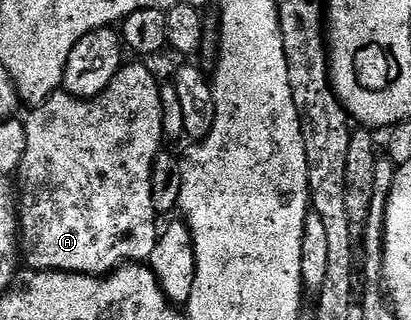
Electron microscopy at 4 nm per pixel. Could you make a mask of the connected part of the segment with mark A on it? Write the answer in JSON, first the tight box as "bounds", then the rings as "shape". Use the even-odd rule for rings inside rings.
{"bounds":[17,64,165,275],"shape":[[[124,64],[123,68],[105,87],[98,97],[80,99],[72,97],[66,91],[56,91],[42,105],[32,108],[25,117],[27,146],[17,170],[21,182],[21,204],[19,205],[19,224],[21,226],[21,257],[32,270],[54,269],[61,273],[85,273],[88,275],[106,275],[119,268],[121,263],[143,263],[151,256],[161,234],[160,226],[155,226],[155,185],[151,176],[155,173],[155,160],[159,157],[159,148],[165,144],[163,132],[163,105],[160,93],[161,81],[151,74],[150,64]]]}

